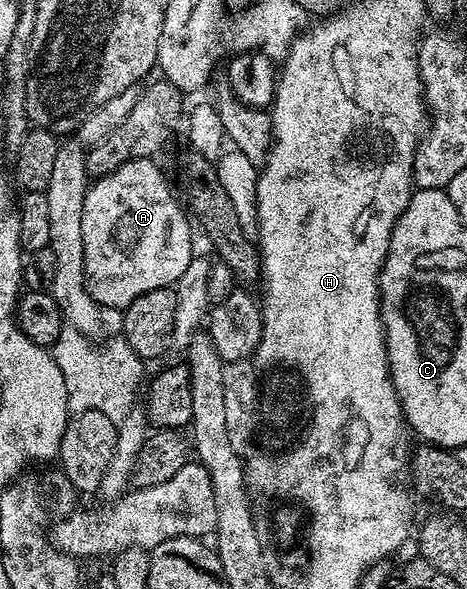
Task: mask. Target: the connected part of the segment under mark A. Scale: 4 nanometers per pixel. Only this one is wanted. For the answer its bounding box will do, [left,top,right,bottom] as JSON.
[82,157,193,311]

